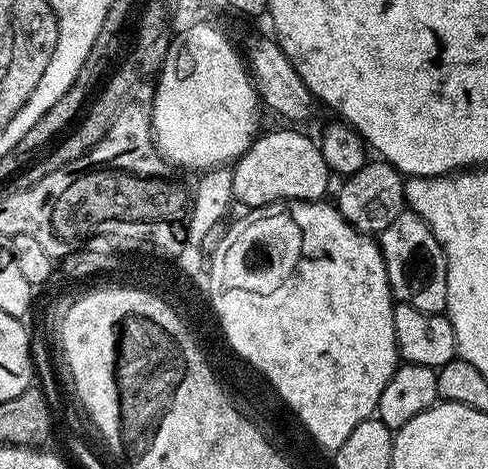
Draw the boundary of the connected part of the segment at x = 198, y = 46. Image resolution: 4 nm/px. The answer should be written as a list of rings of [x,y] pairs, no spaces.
[[[195,23],[183,39],[183,64],[179,67],[179,75],[167,74],[158,76],[159,88],[154,88],[151,100],[151,135],[160,155],[172,168],[181,167],[194,173],[234,164],[251,148],[261,131],[261,100],[247,69],[244,52],[235,48],[225,28],[215,23]]]

